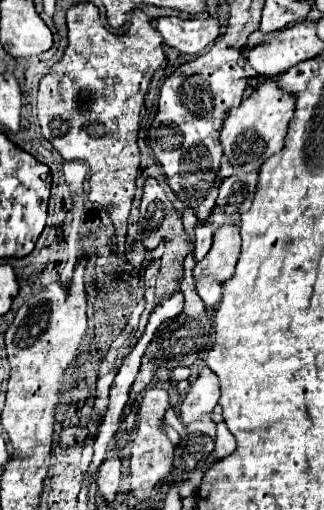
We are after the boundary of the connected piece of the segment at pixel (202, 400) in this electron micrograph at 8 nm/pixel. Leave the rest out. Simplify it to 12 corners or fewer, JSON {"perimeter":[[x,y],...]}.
{"perimeter":[[210,368],[200,376],[180,404],[187,427],[200,414],[210,414],[220,398],[218,376]]}

